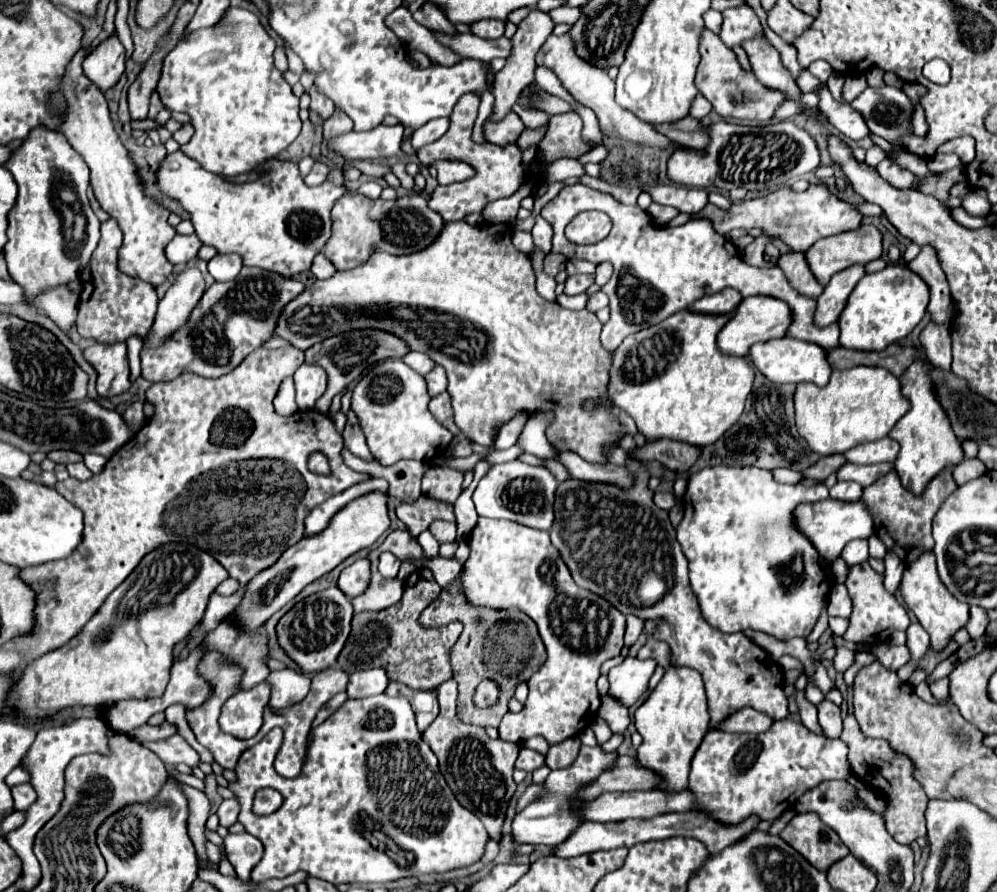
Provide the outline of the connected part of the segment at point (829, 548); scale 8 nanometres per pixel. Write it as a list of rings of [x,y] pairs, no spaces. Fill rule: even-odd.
[[[819,500],[813,504],[799,504],[795,508],[793,514],[793,522],[795,528],[809,538],[809,542],[815,546],[815,550],[819,550],[819,554],[823,554],[823,558],[839,558],[843,546],[849,540],[855,538],[869,538],[875,528],[873,528],[873,518],[871,514],[865,510],[863,502],[839,502],[839,500]]]

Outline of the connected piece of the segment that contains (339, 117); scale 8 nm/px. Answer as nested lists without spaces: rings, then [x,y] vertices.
[[[335,110],[333,116],[327,122],[323,122],[323,134],[325,134],[323,140],[329,140],[335,134],[345,134],[345,132],[351,132],[351,130],[353,130],[353,122],[345,116],[345,112]]]

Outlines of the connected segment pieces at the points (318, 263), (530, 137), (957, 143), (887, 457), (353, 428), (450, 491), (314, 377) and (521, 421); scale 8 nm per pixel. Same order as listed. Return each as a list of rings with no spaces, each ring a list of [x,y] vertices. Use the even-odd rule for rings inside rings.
[[[317,254],[317,256],[315,256],[315,262],[313,262],[313,266],[311,266],[311,272],[313,272],[317,278],[331,278],[337,270],[335,270],[335,266],[333,266],[323,254]]]
[[[541,128],[541,130],[525,130],[525,132],[519,136],[519,140],[517,140],[519,150],[525,152],[529,146],[537,146],[543,136],[545,136],[545,128]]]
[[[961,136],[961,138],[955,138],[955,140],[949,140],[945,142],[943,146],[937,148],[937,152],[953,152],[961,158],[961,162],[967,166],[973,162],[975,158],[975,140],[971,136]]]
[[[881,438],[877,442],[861,444],[845,452],[847,462],[853,464],[879,464],[879,462],[895,462],[899,452],[899,444],[891,438]]]
[[[349,410],[349,414],[347,414],[347,424],[345,424],[343,438],[345,438],[347,448],[349,448],[353,454],[357,454],[357,456],[363,458],[363,460],[375,460],[375,458],[371,456],[371,452],[367,450],[363,432],[361,432],[359,422],[357,422],[357,416],[355,416],[351,410]]]
[[[429,468],[423,474],[421,490],[429,498],[455,504],[455,500],[463,492],[461,484],[463,484],[463,474],[461,472],[449,470],[449,468]]]
[[[301,364],[293,375],[299,410],[311,410],[327,388],[327,374],[313,364]]]
[[[517,414],[510,422],[501,428],[493,448],[504,450],[515,445],[527,420],[527,414]]]

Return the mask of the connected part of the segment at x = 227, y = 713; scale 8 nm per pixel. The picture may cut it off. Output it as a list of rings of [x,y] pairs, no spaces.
[[[261,682],[251,690],[233,694],[221,708],[219,726],[237,738],[253,738],[261,728],[261,716],[267,700],[267,682]]]

